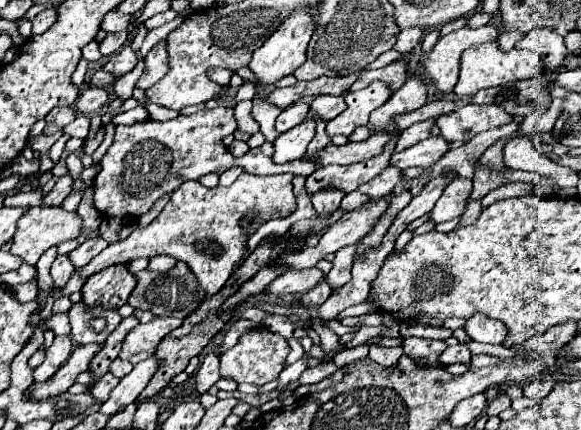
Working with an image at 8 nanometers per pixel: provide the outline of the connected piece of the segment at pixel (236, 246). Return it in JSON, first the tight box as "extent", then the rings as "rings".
{"extent":[79,172,295,296],"rings":[[[243,172],[231,186],[207,188],[195,180],[183,182],[173,192],[163,212],[147,228],[135,228],[127,240],[109,244],[97,258],[93,258],[93,262],[83,266],[79,274],[83,280],[87,280],[91,274],[101,272],[111,264],[131,262],[143,256],[151,258],[159,254],[169,254],[185,262],[193,270],[209,296],[217,294],[231,276],[231,270],[247,256],[247,232],[239,224],[243,214],[247,210],[253,210],[259,224],[273,218],[287,218],[289,214],[293,214],[295,196],[291,180],[291,174],[255,176]]]}

